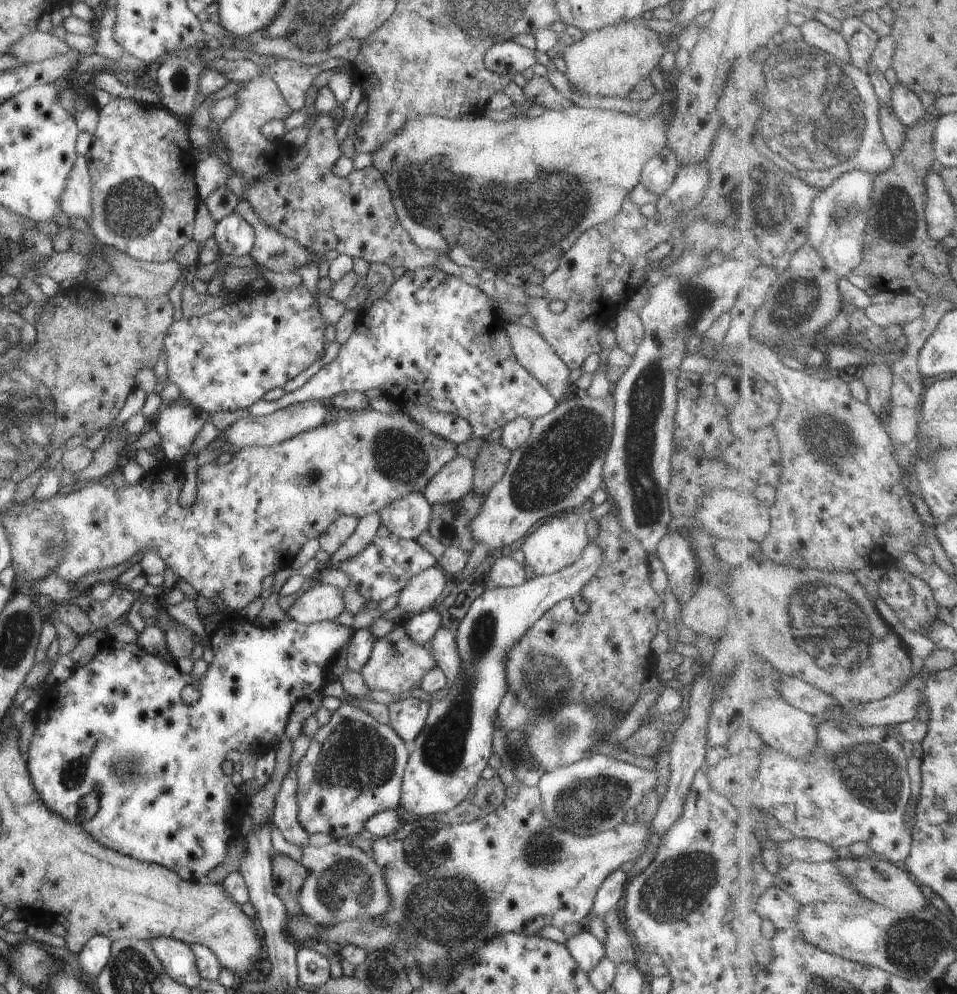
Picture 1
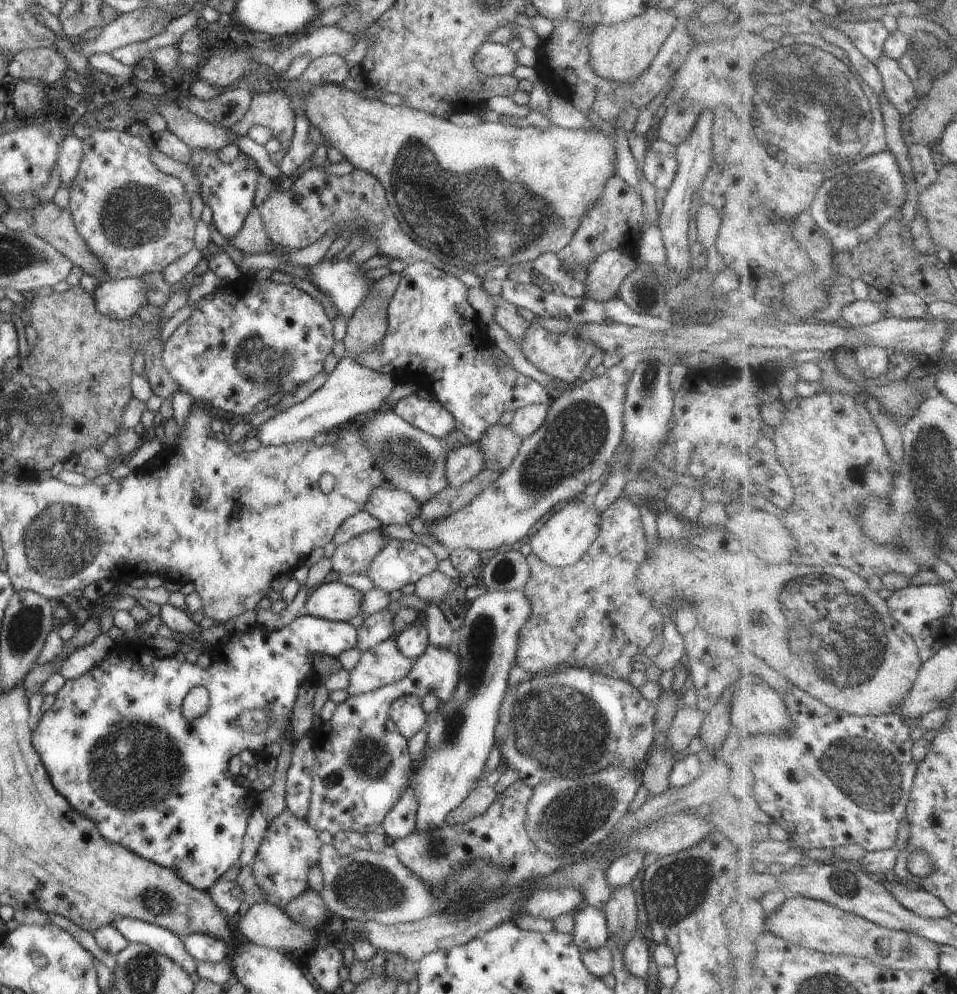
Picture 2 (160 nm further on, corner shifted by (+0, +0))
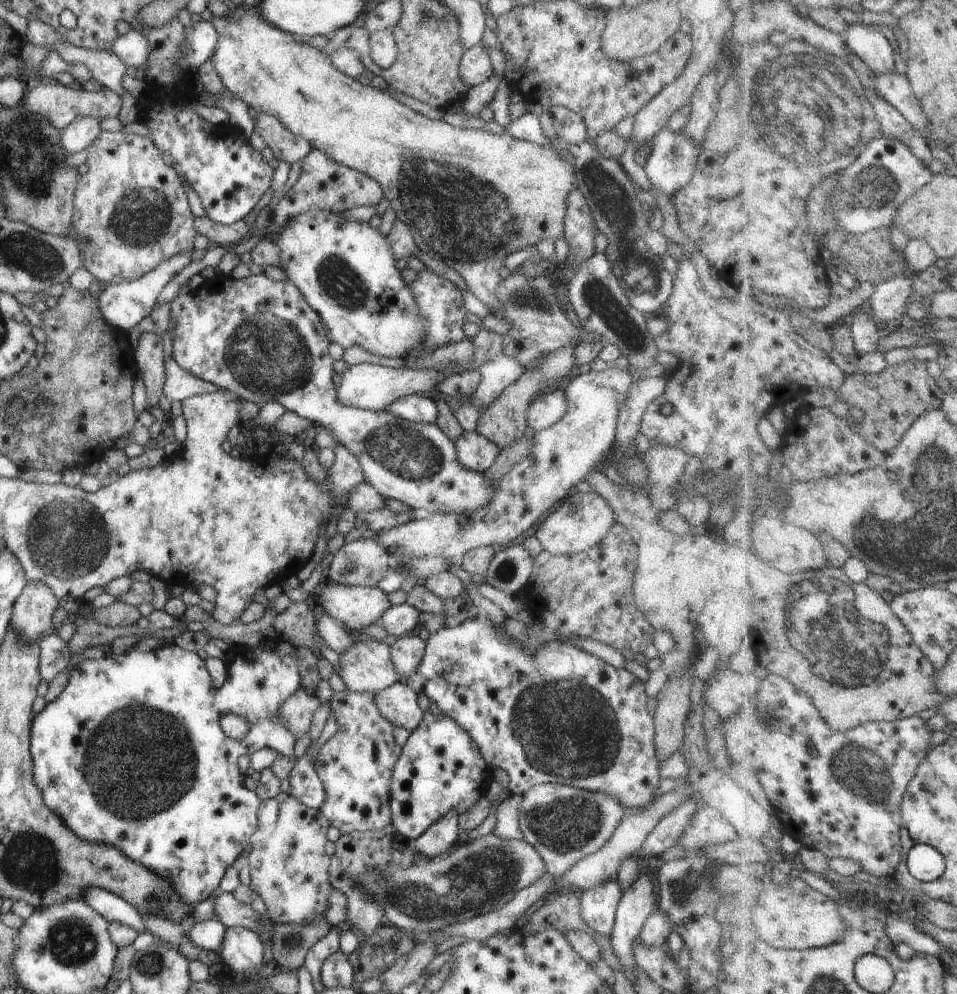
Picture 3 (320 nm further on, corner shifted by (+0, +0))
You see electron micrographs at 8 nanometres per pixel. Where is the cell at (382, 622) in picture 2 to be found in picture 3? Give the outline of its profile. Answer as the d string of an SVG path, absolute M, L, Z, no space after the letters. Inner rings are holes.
M410 604L391 605L376 619L375 624L382 626L390 638L402 637L418 630L419 615L420 612Z

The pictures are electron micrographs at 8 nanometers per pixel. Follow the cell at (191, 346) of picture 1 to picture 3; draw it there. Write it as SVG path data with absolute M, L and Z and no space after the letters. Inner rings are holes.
M263 274L247 275L241 279L235 279L229 276L213 275L210 279L203 280L201 286L197 287L194 291L189 290L188 293L177 295L173 300L168 302L170 306L170 334L173 334L172 338L172 358L175 362L189 374L201 378L211 384L215 384L218 389L230 390L237 394L238 398L243 401L249 401L260 407L262 404L271 401L280 402L286 409L293 411L300 417L306 418L314 424L320 424L320 426L328 431L331 431L339 443L341 443L355 458L359 461L362 473L364 476L364 482L369 483L384 499L395 499L402 502L412 510L415 510L421 514L433 513L460 513L463 511L474 511L478 508L484 507L491 496L493 496L493 488L497 486L497 481L489 482L484 477L483 473L466 469L459 464L456 459L456 452L454 444L451 440L445 436L445 434L435 425L414 423L411 421L397 418L391 413L385 410L370 411L367 409L360 409L351 405L341 404L336 397L335 385L331 381L333 376L333 359L329 357L327 353L327 344L329 340L327 338L327 329L324 328L322 320L319 315L305 302L303 295L299 292L299 289L287 280L285 282L273 281Z

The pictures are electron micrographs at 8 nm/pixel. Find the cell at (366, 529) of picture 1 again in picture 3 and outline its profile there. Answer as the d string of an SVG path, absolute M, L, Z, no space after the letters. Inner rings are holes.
M356 539L327 558L327 579L347 586L375 587L390 570L389 552L375 539Z

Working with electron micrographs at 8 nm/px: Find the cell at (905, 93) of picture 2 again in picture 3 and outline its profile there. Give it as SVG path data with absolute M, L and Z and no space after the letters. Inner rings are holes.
M858 21L849 25L843 35L846 46L861 59L872 73L887 74L899 70L895 66L895 52L883 32L871 24Z

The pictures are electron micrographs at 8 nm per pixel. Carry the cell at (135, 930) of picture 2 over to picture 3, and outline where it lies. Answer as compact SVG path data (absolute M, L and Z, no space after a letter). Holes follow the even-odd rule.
M87 887L82 892L82 899L107 922L119 921L138 933L145 931L140 914L116 894L99 887Z

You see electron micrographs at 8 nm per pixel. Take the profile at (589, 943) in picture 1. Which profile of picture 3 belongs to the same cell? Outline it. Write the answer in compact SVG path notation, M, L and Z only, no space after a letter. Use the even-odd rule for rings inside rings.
M616 878L583 889L580 915L584 924L599 934L609 934L621 895L622 888Z

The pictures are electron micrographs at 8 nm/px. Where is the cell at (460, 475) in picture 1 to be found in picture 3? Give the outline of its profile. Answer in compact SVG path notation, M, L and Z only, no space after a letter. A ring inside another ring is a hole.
M463 431L453 443L456 459L462 467L482 473L497 457L500 450L477 431Z

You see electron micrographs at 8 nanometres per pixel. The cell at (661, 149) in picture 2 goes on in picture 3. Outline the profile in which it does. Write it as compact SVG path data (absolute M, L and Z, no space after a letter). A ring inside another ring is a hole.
M667 128L659 130L651 146L643 171L655 191L671 198L689 182L701 151L683 134L683 129L679 132Z

